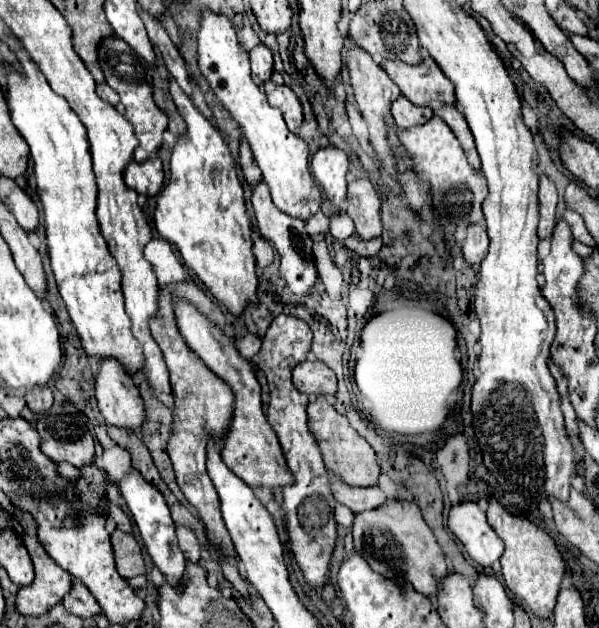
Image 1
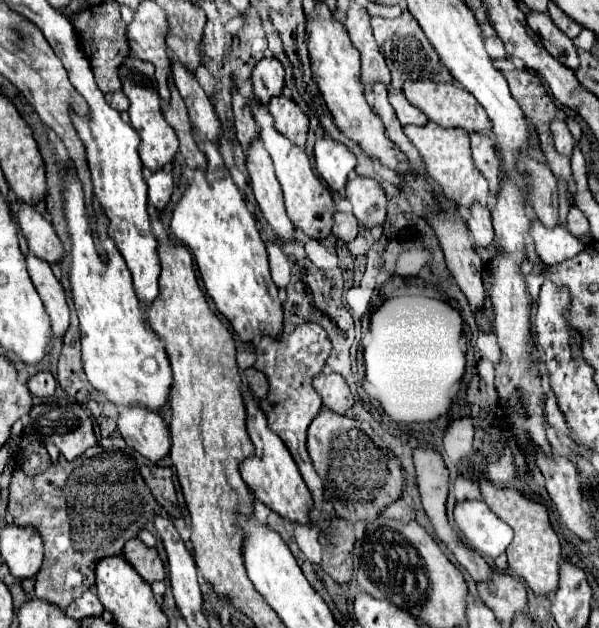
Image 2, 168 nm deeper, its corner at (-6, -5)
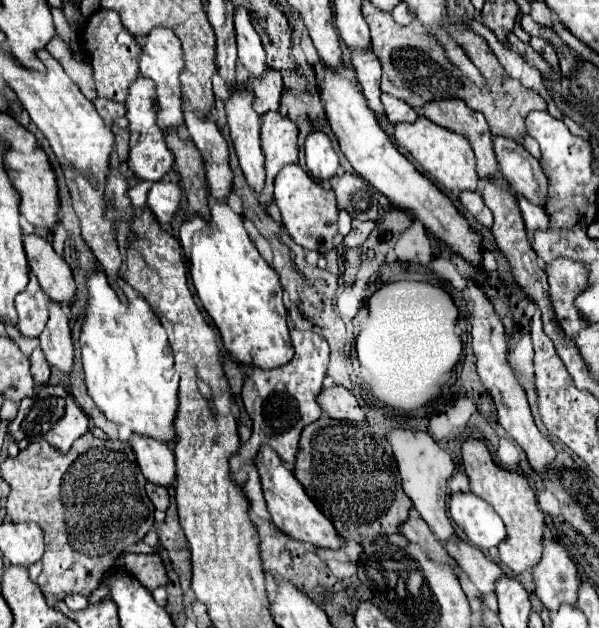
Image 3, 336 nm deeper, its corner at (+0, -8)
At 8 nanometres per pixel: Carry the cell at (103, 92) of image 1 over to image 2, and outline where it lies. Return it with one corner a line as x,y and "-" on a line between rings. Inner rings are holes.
118,91
118,93
106,93
106,101
108,101
108,105
112,105
112,109
116,109
120,113
126,111
128,105
130,105
128,97
124,97
122,91

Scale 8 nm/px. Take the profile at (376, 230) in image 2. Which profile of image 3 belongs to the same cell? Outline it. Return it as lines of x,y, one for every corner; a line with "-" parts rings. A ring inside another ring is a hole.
354,220
350,234
344,238
344,246
346,246
346,248
358,248
358,246
362,246
362,244
366,242
366,238
370,236
370,232
374,230
374,226
376,226
376,224
374,224
372,220
368,220
368,222

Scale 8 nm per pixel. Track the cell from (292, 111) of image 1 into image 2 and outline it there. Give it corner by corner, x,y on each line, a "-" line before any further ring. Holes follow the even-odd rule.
274,97
268,103
268,111
272,111
272,119
276,125
276,131
302,147
306,143
308,133
308,117
298,109
298,105
292,99

